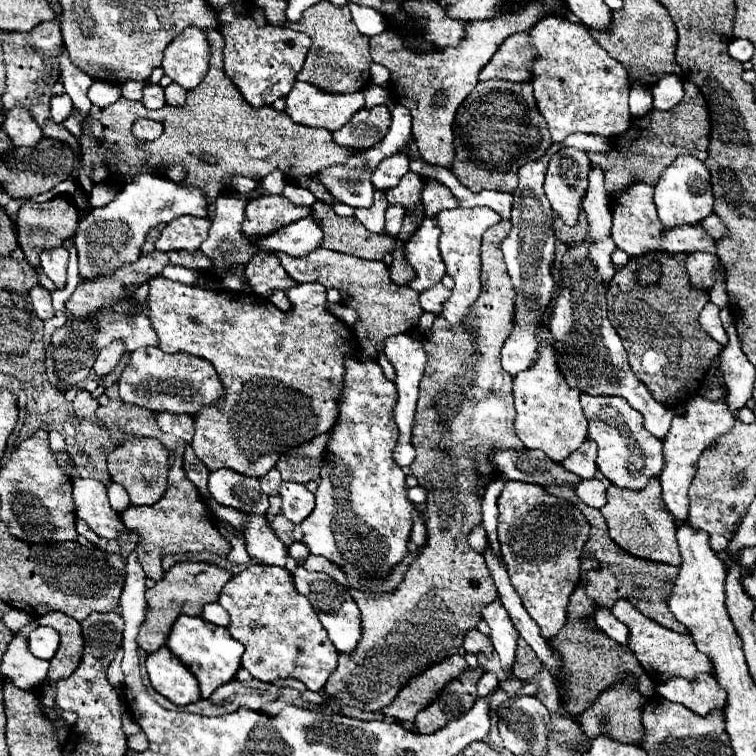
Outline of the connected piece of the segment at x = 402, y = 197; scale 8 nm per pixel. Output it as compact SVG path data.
M407 173L401 177L397 187L385 191L387 203L389 205L401 205L405 211L415 211L421 205L423 185L425 185L423 177L419 177L415 173Z

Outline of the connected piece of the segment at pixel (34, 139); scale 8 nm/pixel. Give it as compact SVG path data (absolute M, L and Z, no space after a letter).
M13 107L13 109L5 111L3 129L9 135L9 139L11 139L13 145L33 147L43 137L41 127L33 121L31 113L27 113L27 109L21 109L21 107Z

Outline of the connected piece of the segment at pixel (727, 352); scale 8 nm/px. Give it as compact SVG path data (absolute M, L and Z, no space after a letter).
M721 309L721 322L727 335L729 335L729 343L723 347L719 359L717 359L717 369L723 377L725 389L727 389L727 409L729 413L739 419L739 409L747 405L747 401L751 399L751 391L753 391L753 383L755 383L755 369L753 365L749 365L747 357L741 353L741 343L737 341L737 329L733 325L733 315L729 313L729 309Z

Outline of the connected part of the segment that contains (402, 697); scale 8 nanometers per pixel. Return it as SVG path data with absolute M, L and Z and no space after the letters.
M461 655L445 657L437 665L431 665L429 669L425 669L423 673L413 677L405 685L405 689L401 689L401 693L397 693L395 701L381 711L399 721L415 721L415 715L421 709L425 709L453 677L463 673L465 667L467 667L467 663Z

